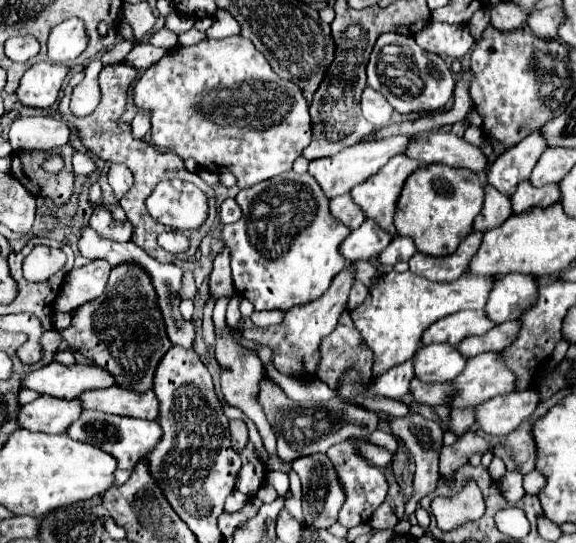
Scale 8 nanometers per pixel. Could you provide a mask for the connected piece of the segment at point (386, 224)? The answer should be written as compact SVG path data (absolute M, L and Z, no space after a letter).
M397 154L375 176L351 190L351 198L363 210L365 218L375 220L391 238L397 236L393 212L399 192L407 176L417 168L419 166L413 160L405 160L401 154Z

